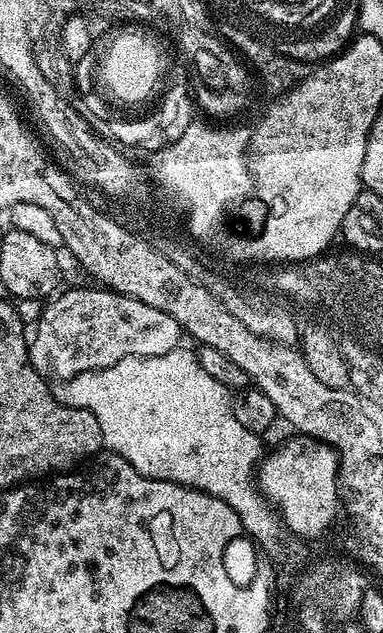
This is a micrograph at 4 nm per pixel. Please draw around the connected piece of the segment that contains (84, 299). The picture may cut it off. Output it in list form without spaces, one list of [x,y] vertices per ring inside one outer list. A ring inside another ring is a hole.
[[[93,287],[62,290],[42,306],[46,307],[28,344],[30,361],[38,371],[54,371],[58,380],[70,379],[84,371],[110,367],[127,357],[162,355],[182,346],[179,321],[163,313],[163,309],[151,309],[151,305],[117,291]]]

